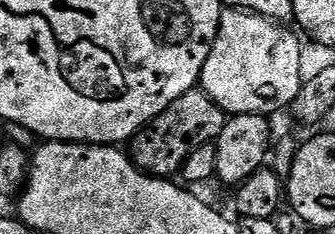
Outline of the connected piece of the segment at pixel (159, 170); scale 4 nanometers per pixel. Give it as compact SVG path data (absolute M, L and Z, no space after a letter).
M203 90L187 92L136 135L130 144L130 159L140 171L147 172L149 176L175 177L175 172L177 175L183 169L194 150L220 139L225 123L226 113Z

